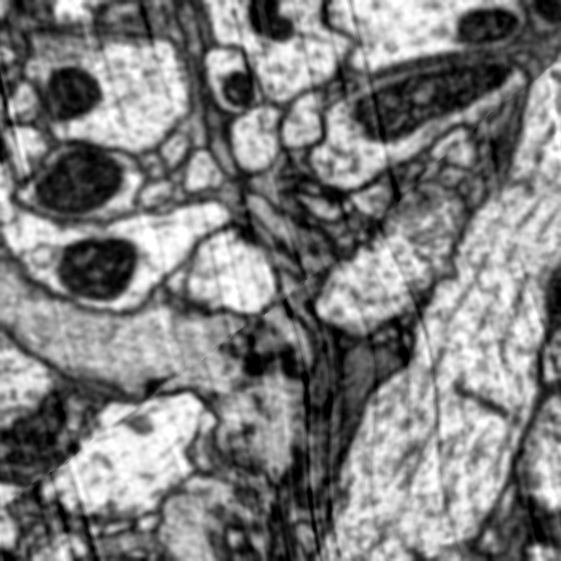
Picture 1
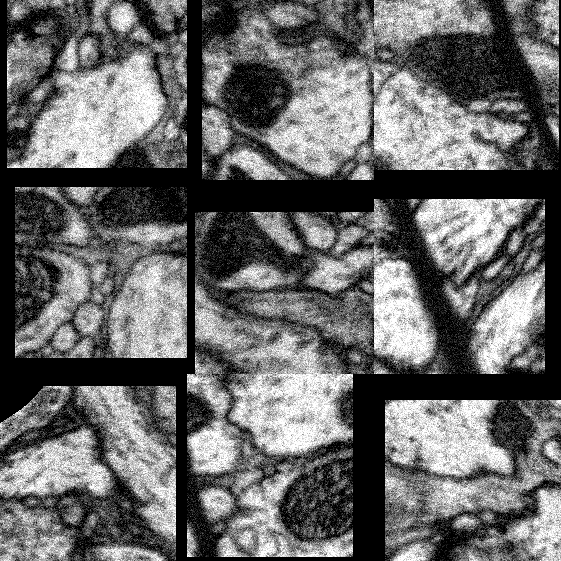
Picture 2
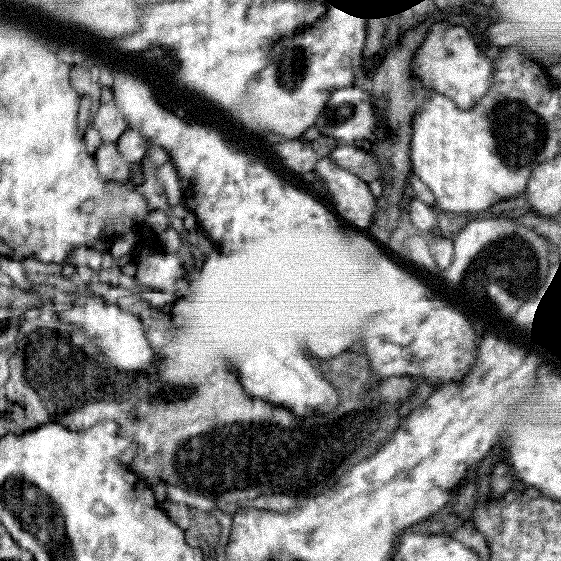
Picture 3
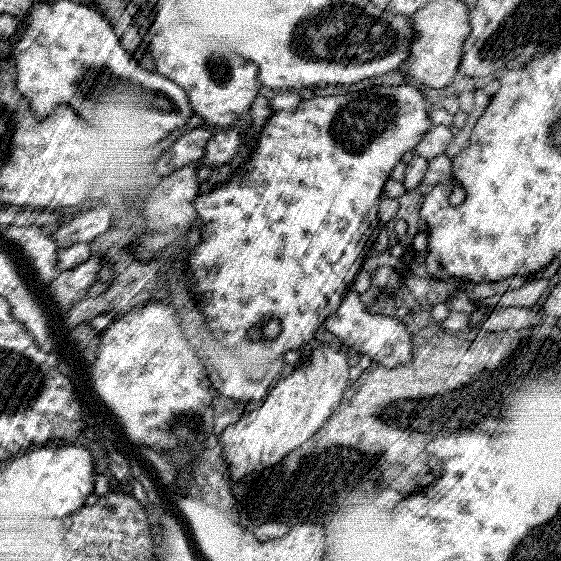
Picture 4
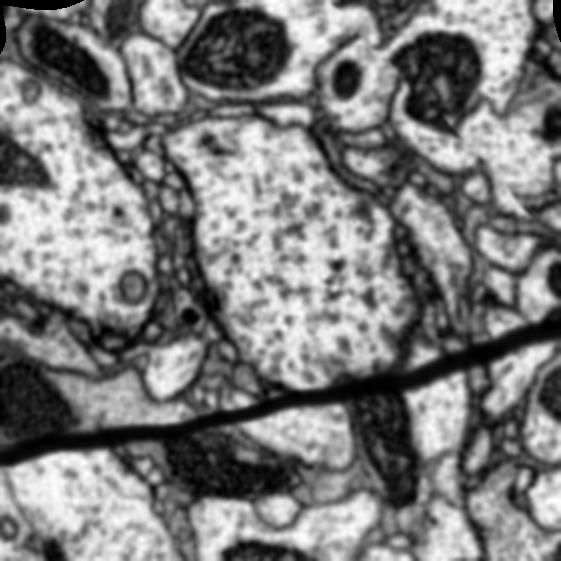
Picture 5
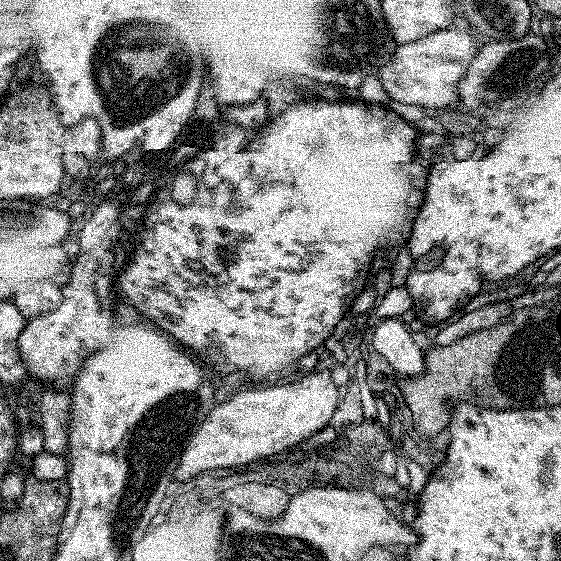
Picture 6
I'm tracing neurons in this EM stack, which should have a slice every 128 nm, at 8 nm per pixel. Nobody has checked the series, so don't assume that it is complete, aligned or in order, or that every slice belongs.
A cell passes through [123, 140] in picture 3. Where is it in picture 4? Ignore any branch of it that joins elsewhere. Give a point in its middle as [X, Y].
[415, 168]

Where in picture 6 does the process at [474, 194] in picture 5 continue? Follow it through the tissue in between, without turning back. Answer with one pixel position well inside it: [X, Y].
[76, 167]

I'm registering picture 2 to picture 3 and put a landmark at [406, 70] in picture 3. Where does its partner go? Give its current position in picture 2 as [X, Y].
[359, 48]

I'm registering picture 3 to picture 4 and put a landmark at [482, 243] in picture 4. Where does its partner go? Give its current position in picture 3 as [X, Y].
[63, 234]

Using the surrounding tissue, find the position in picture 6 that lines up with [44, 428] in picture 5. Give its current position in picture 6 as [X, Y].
[499, 390]

